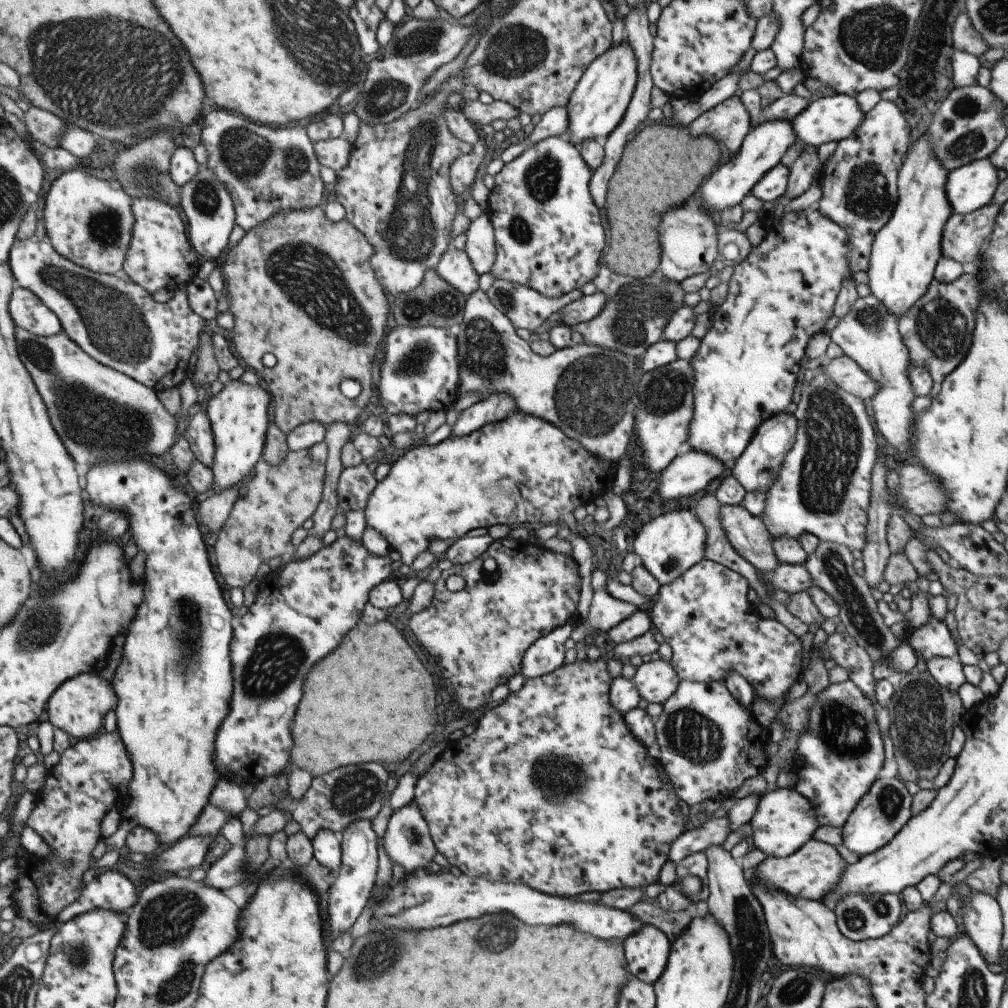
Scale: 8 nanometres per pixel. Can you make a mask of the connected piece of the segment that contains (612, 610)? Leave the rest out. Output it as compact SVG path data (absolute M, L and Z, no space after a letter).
M594 569L590 576L592 587L591 603L585 614L585 620L576 624L569 638L574 642L589 642L595 632L607 632L613 626L634 614L638 608L627 602L613 599L606 592L606 574L601 569Z

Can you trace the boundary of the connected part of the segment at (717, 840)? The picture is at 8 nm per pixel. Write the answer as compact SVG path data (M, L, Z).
M726 816L704 819L701 823L691 823L679 834L667 852L667 860L676 864L689 854L704 852L707 846L721 845L730 833Z

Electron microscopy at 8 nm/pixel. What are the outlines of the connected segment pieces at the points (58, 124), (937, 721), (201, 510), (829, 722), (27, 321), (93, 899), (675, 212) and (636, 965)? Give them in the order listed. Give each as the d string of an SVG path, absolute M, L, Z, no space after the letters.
M30 106L23 114L22 123L34 140L47 148L59 148L59 138L63 136L65 124L57 116Z
M915 668L905 673L899 673L893 679L894 692L885 708L889 713L889 738L893 743L893 758L897 765L897 775L901 782L913 782L925 779L932 781L939 768L948 758L948 742L951 740L952 729L963 718L964 707L960 702L957 692L951 692L943 686L939 686L927 670L919 672Z
M252 468L249 474L239 481L239 484L233 484L223 492L216 492L199 504L197 516L200 518L200 524L206 526L209 532L219 532L221 530L221 526L225 524L225 520L231 512L233 502L237 499L239 486L248 482L249 478L253 478L254 472L255 468Z
M845 680L825 686L815 696L815 702L807 714L807 728L795 742L795 758L790 765L790 769L795 772L793 790L805 800L809 800L819 827L840 828L859 803L859 798L867 793L871 784L874 784L884 763L885 752L873 711L873 702L851 680Z
M15 288L14 294L11 298L11 312L19 328L27 328L37 336L58 334L61 324L57 316L45 304L41 304L35 294L23 288Z
M110 869L100 870L89 884L83 885L79 898L57 914L54 923L68 922L91 908L119 912L124 915L123 922L126 922L125 910L135 904L135 894L133 884L120 872Z
M677 206L669 208L658 226L658 244L660 247L660 260L658 273L663 274L667 280L680 283L685 278L701 272L707 272L715 259L724 258L717 249L717 234L715 222L701 207L685 208Z
M645 924L621 944L628 973L653 985L663 972L670 952L670 944L663 932Z

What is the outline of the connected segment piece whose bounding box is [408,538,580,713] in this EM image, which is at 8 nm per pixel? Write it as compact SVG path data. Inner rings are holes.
M503 538L492 541L475 560L463 565L452 565L440 572L433 584L433 598L429 606L410 617L409 632L427 650L427 654L433 656L439 666L443 666L452 700L456 700L463 710L474 713L479 706L483 707L490 701L491 691L495 687L505 685L511 676L519 673L523 652L535 640L573 619L579 596L580 577L572 557L555 554L526 540ZM451 575L460 576L465 581L461 590L449 592L445 588L445 580Z

